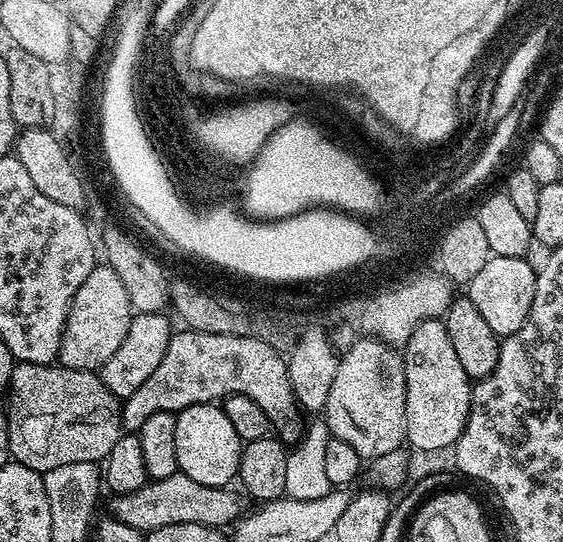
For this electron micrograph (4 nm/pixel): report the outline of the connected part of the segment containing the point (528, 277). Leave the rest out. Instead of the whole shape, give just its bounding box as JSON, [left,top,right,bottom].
[466,256,536,338]

